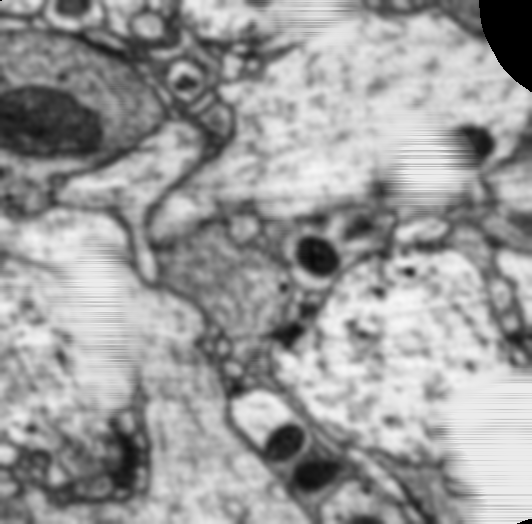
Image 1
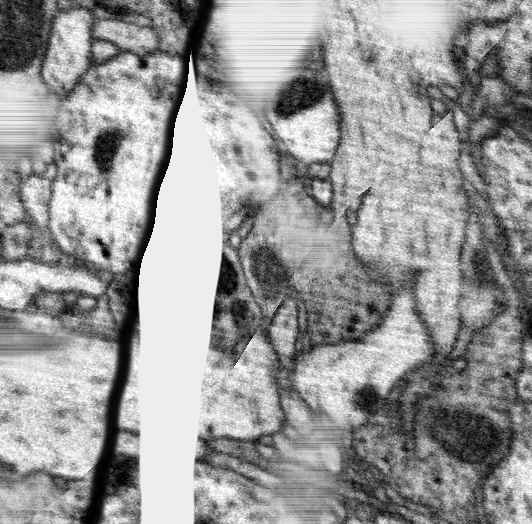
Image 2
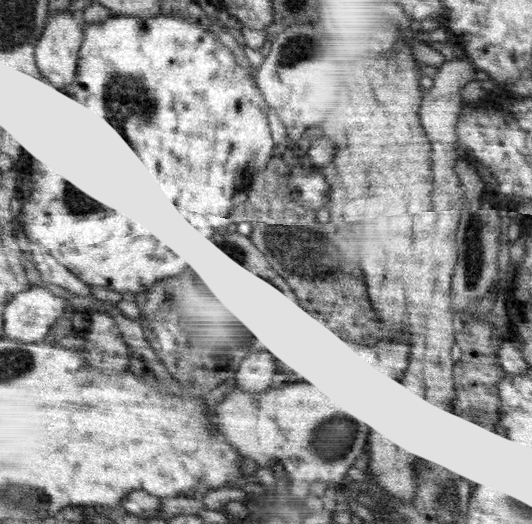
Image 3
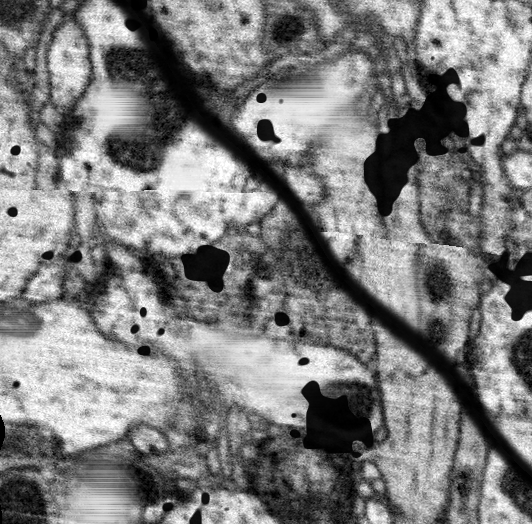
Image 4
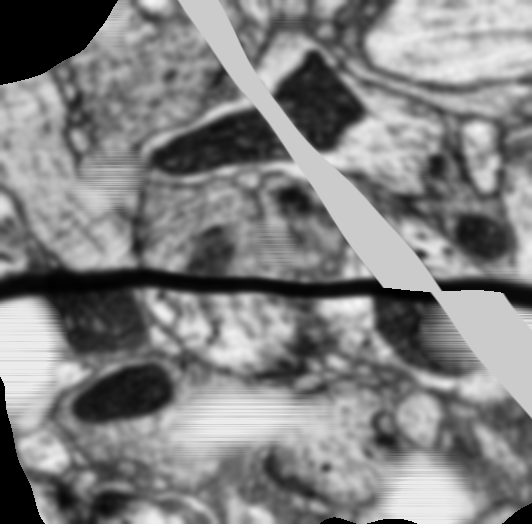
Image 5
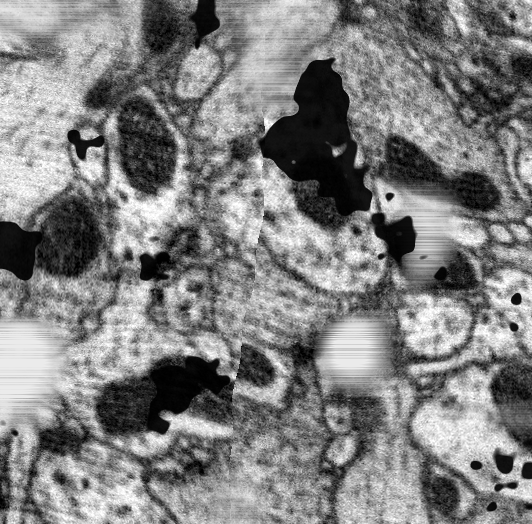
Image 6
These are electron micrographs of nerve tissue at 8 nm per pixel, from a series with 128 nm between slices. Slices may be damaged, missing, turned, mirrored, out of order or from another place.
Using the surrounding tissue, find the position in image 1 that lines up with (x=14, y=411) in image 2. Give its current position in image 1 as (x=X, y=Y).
(x=446, y=62)

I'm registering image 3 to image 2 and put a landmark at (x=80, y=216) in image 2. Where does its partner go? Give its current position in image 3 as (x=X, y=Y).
(x=54, y=241)

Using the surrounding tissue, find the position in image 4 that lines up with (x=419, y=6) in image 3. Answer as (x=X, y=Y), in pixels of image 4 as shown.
(x=403, y=51)

